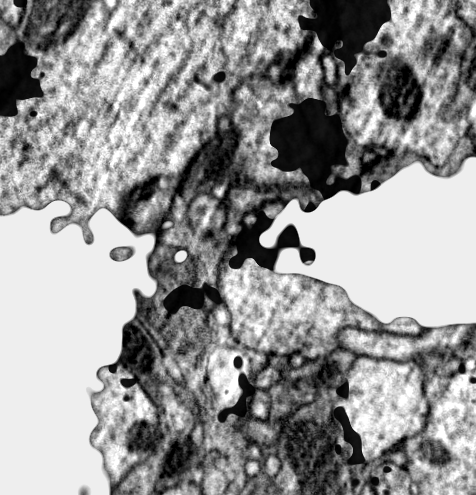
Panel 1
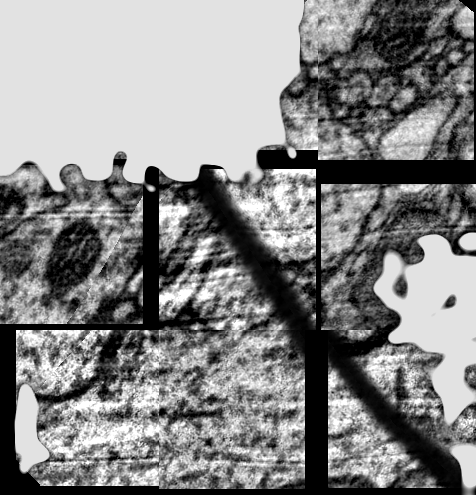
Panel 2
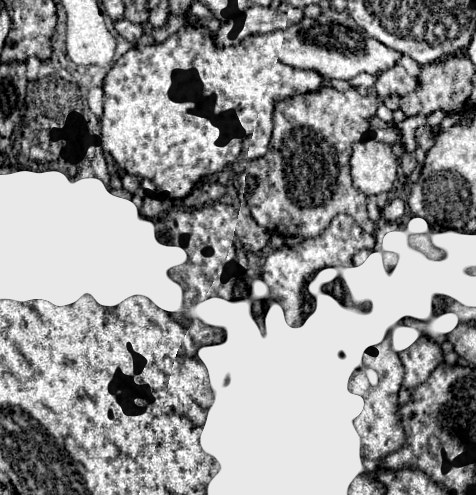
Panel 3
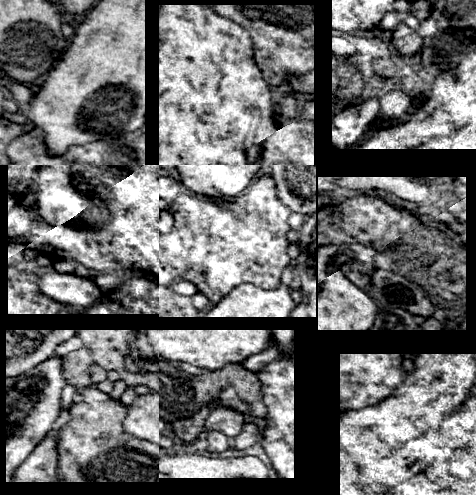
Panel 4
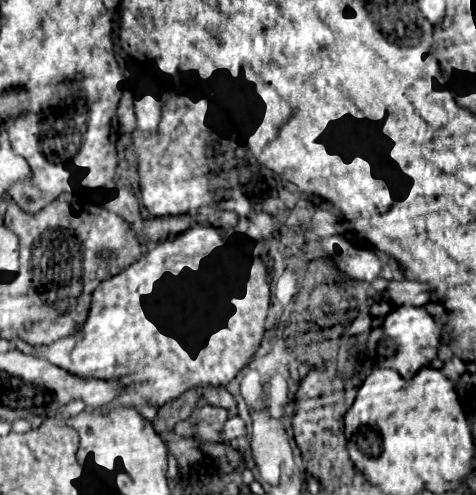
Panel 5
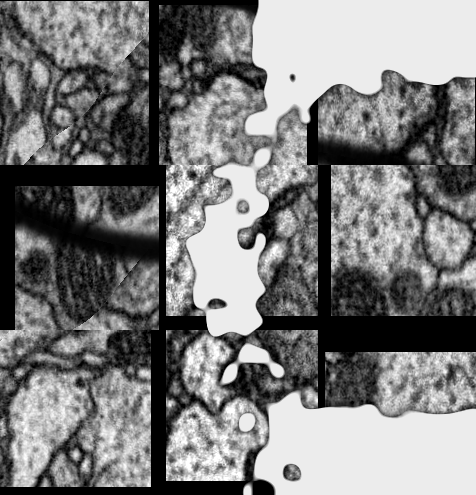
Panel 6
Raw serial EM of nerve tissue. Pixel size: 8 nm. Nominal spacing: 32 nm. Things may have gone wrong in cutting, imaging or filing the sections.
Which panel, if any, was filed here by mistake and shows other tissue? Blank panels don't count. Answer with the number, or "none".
none

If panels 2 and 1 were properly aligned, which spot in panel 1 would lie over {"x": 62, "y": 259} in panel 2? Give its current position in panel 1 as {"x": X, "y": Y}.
{"x": 403, "y": 78}

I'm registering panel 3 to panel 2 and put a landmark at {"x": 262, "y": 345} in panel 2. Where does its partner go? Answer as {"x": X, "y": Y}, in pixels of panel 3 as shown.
{"x": 135, "y": 323}

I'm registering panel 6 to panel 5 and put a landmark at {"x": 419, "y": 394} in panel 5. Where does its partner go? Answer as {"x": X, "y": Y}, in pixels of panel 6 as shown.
{"x": 204, "y": 430}

